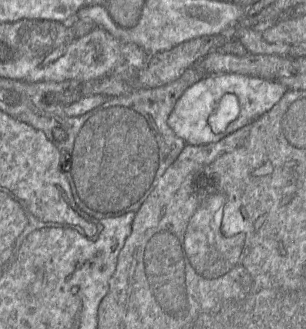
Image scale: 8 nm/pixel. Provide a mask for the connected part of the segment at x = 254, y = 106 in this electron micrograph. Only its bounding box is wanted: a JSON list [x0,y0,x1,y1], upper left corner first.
[168,73,287,145]

